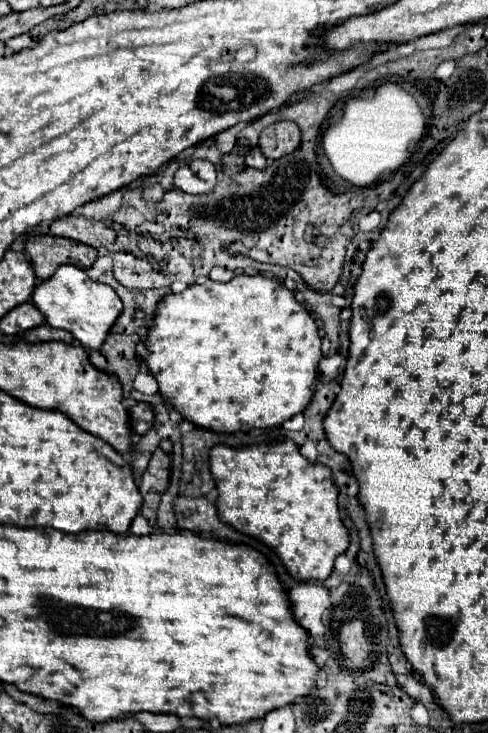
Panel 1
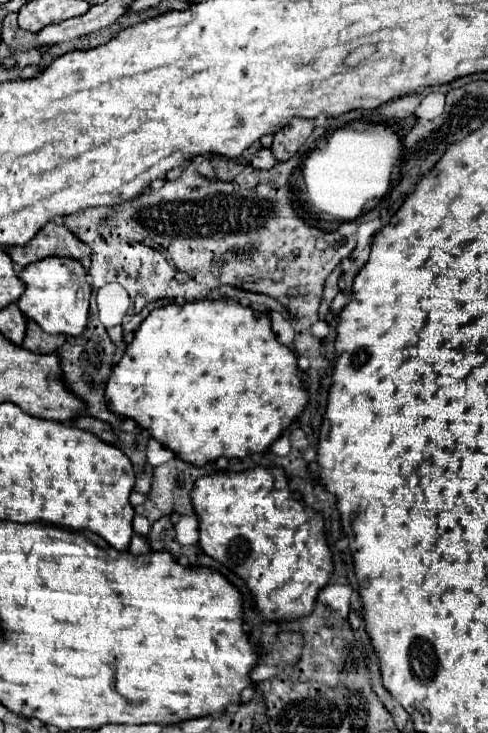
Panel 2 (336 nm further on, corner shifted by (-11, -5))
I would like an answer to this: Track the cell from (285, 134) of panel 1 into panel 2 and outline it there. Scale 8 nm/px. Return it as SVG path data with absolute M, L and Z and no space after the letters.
M295 117L281 131L277 131L273 147L271 147L277 161L291 159L299 151L299 147L307 141L307 137L313 133L313 129L315 129L313 119Z

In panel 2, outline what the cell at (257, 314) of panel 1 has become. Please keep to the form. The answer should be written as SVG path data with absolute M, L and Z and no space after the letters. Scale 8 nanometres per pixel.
M201 299L183 305L171 303L149 313L111 371L105 399L109 411L133 419L181 461L203 467L223 455L243 459L251 453L263 453L279 439L307 405L309 397L301 387L301 377L297 355L277 341L267 315L263 319L261 313L231 299Z

